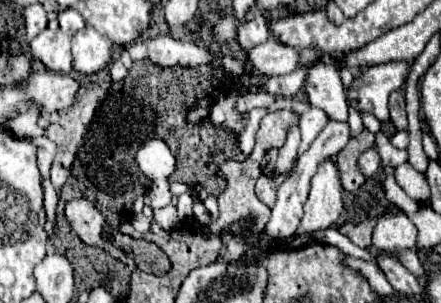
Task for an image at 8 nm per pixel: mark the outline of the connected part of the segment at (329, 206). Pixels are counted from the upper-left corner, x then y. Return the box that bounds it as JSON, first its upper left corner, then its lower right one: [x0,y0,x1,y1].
[288,159,342,247]

